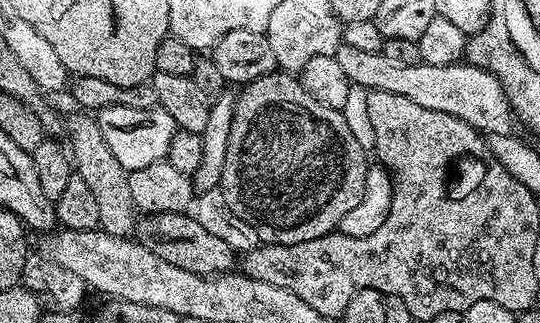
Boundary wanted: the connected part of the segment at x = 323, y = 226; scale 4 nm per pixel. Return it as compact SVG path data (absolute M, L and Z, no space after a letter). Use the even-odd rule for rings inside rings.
M278 70L271 73L270 76L259 78L253 84L244 85L240 89L235 118L231 122L231 138L227 138L227 162L223 166L219 187L221 193L227 198L227 206L233 211L233 215L243 218L243 222L247 222L253 227L260 243L313 242L320 236L329 236L340 225L343 214L347 214L347 210L355 210L355 206L359 206L359 202L363 198L363 186L367 182L367 174L371 167L370 161L365 160L368 160L367 154L359 146L359 142L355 142L343 114L338 109L323 106L323 102L315 102L315 98L311 98L311 94L307 94L307 90L301 85L300 79L296 75Z

